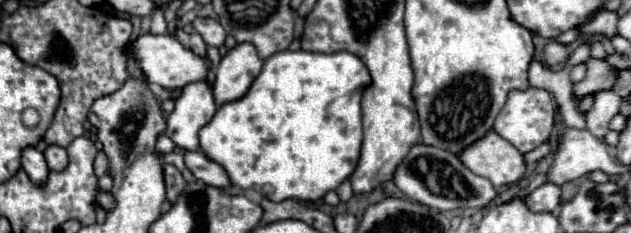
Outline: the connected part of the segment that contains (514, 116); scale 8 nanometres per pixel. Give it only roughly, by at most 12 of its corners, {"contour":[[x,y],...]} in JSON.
{"contour":[[511,91],[493,131],[521,153],[547,141],[557,101]]}

